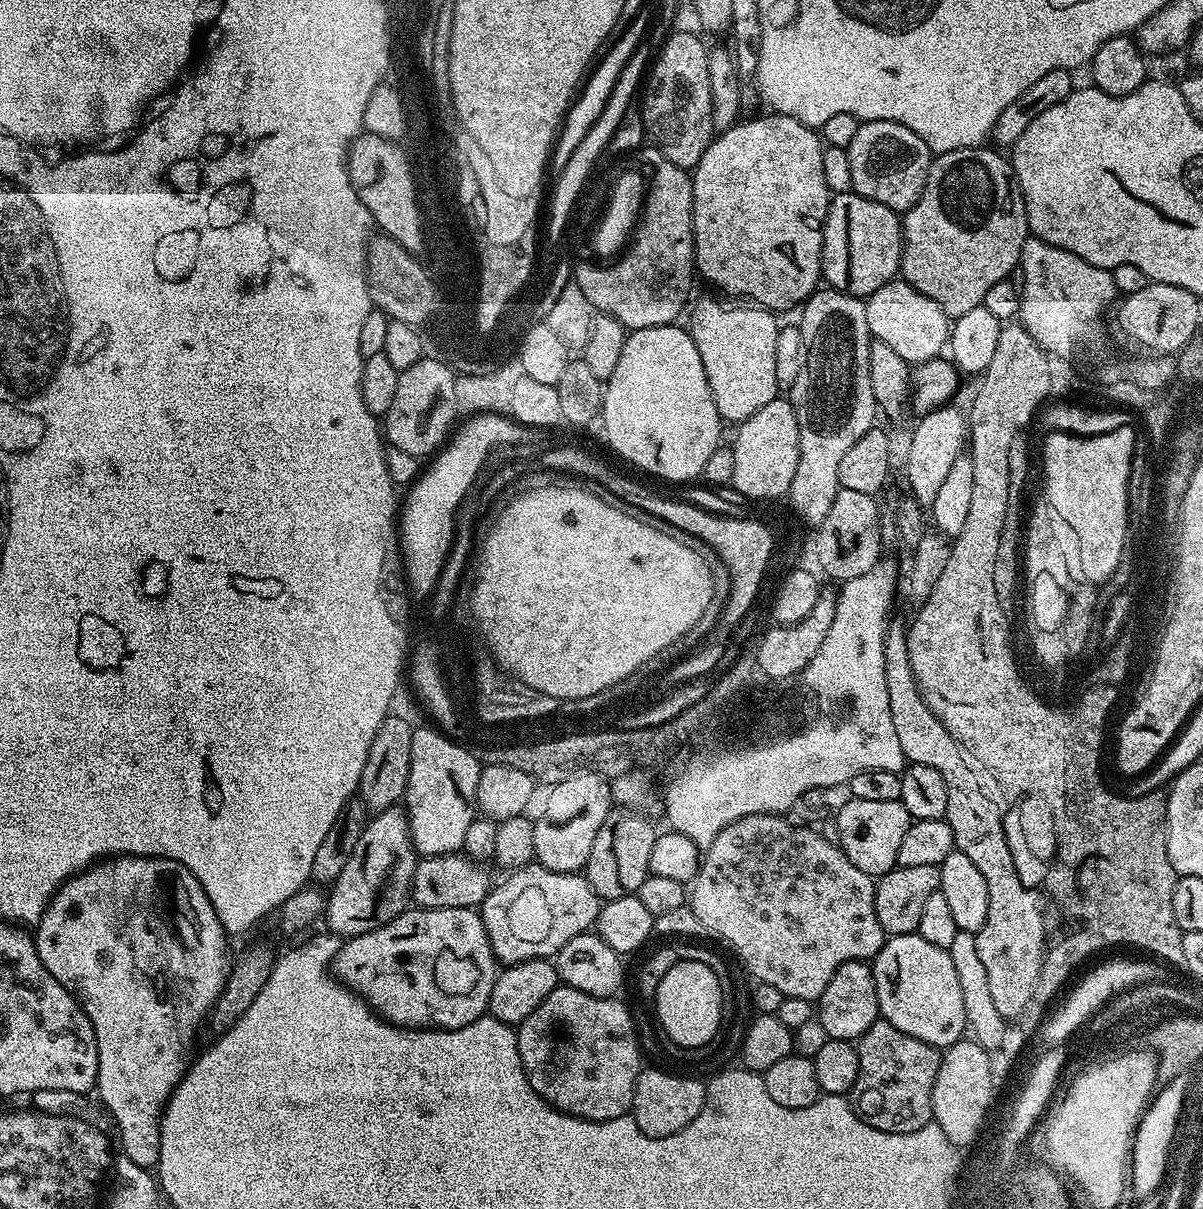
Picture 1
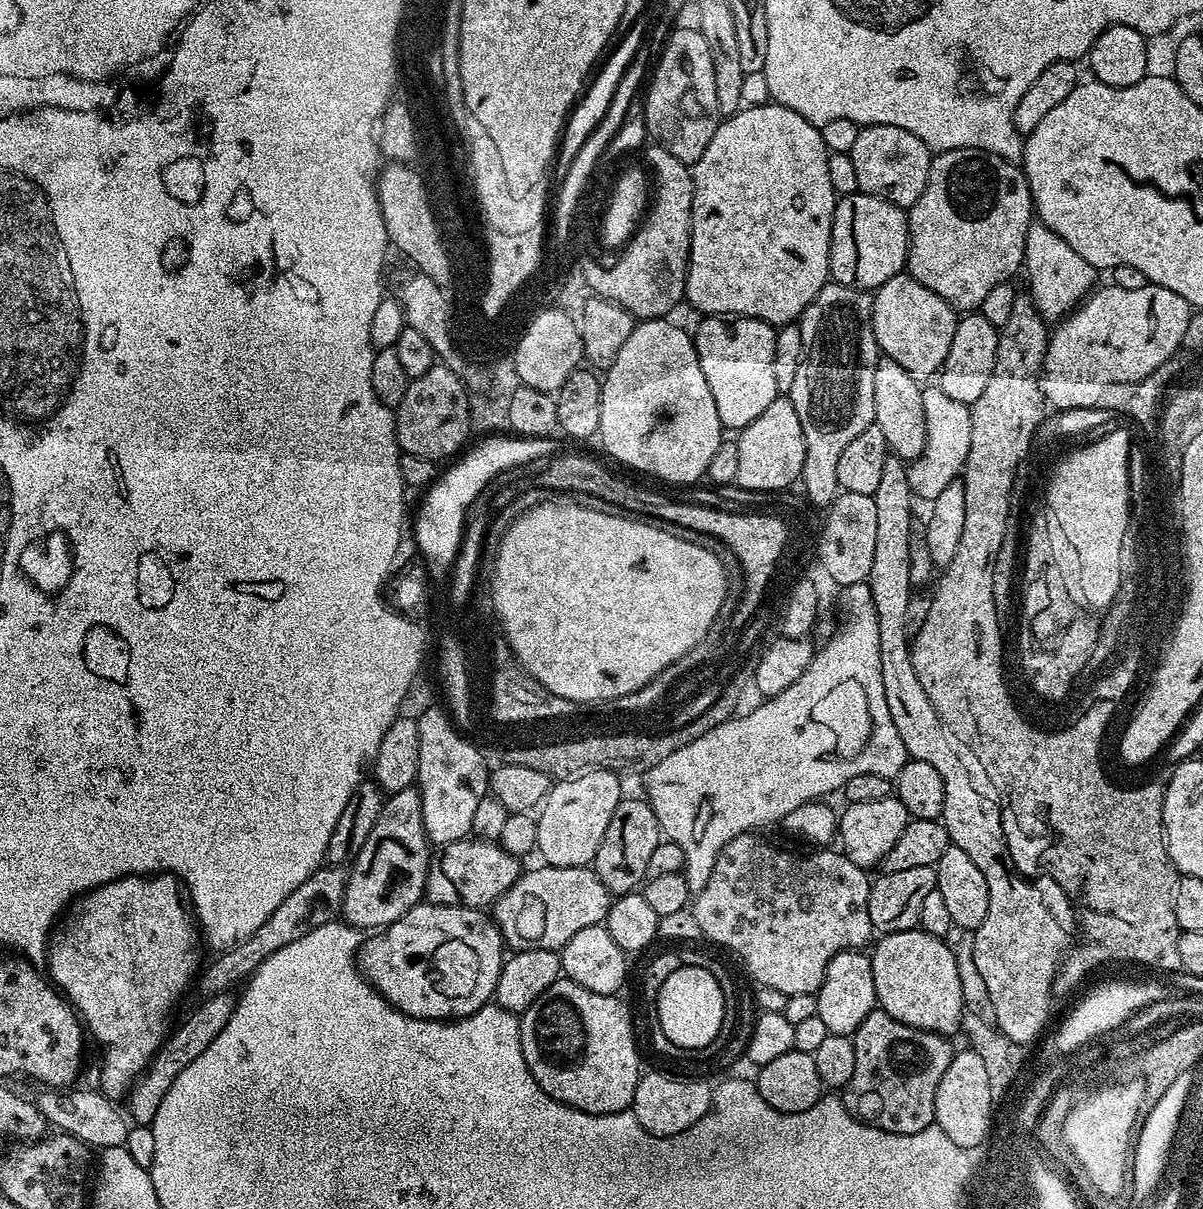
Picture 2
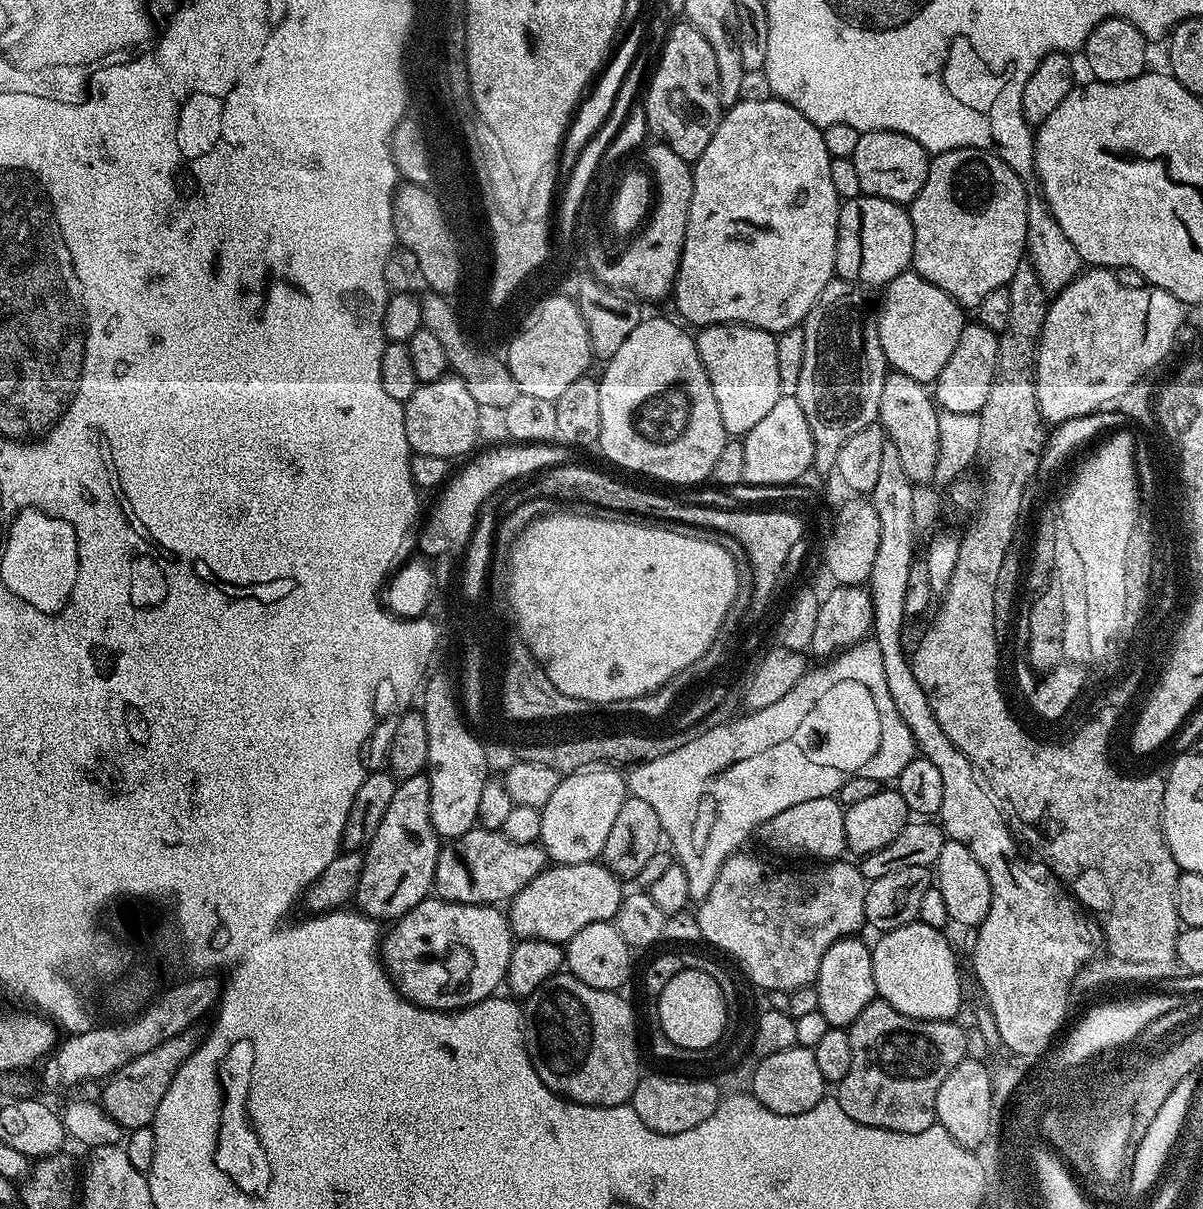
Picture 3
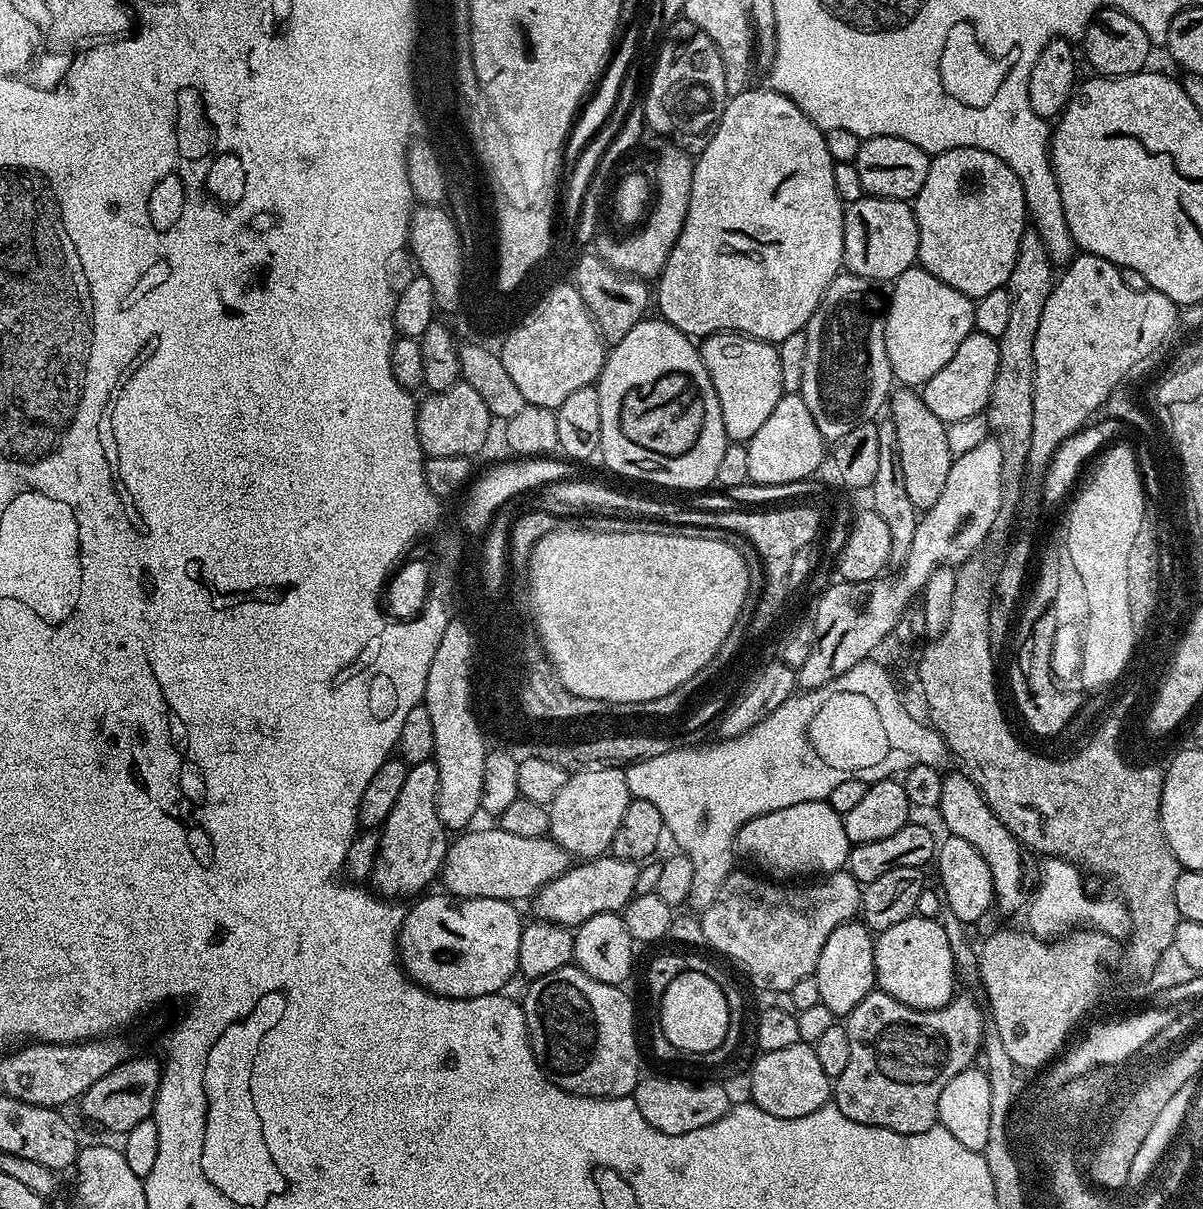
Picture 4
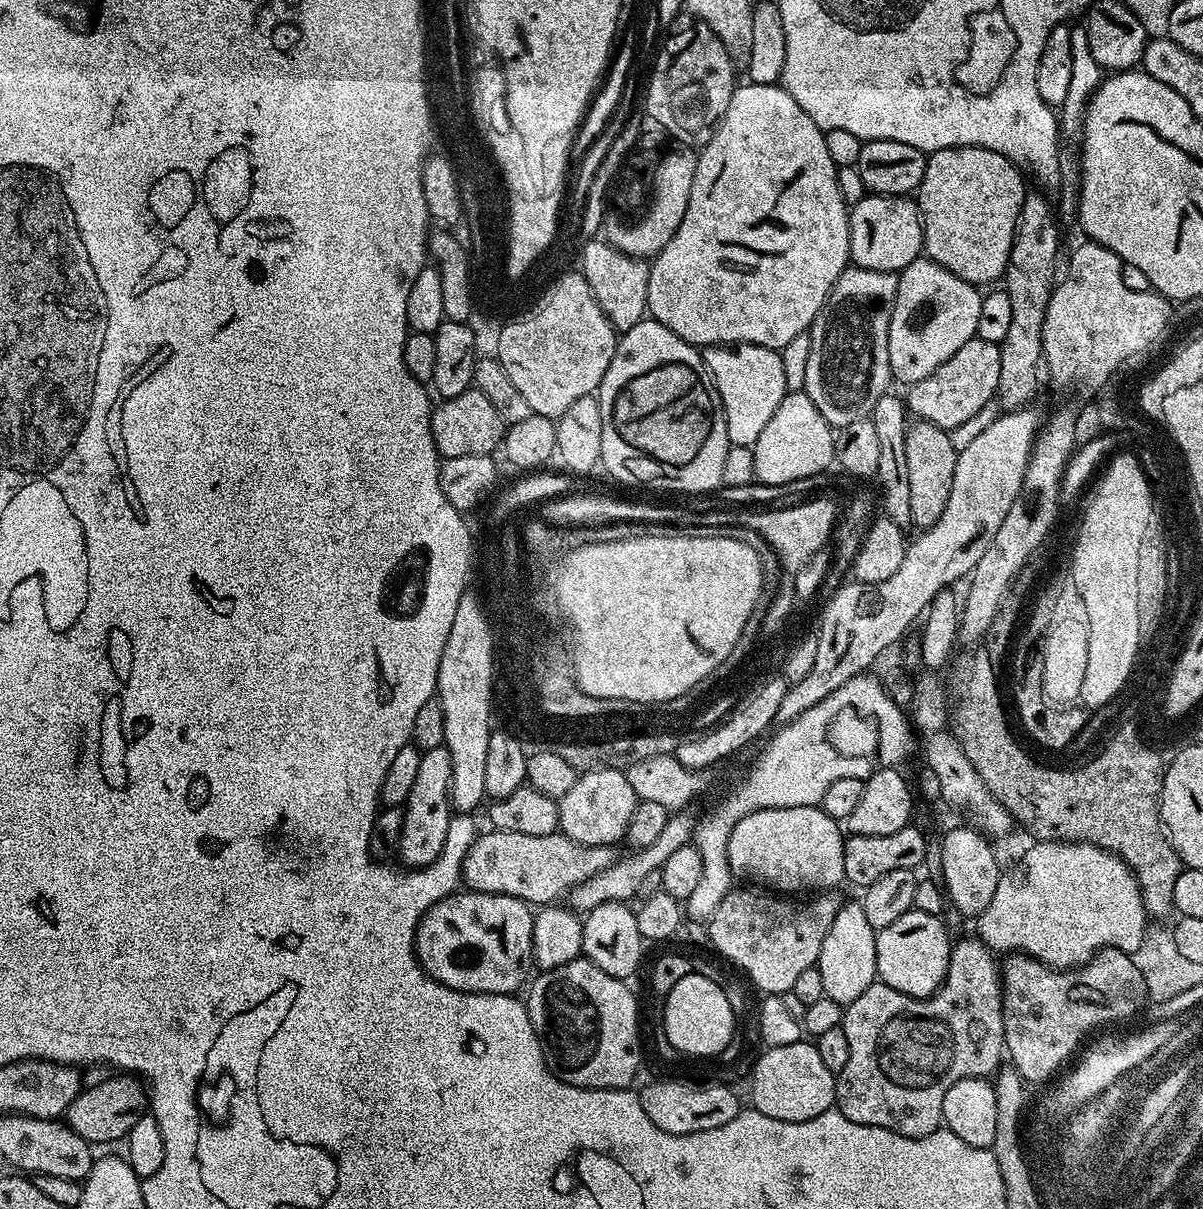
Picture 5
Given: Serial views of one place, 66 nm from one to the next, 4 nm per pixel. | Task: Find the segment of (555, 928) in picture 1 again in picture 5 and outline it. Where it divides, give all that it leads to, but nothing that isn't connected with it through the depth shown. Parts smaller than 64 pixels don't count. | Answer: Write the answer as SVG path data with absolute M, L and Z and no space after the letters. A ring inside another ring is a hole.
M680 810L675 814L669 815L666 826L662 826L662 834L658 834L658 838L653 844L645 848L629 851L627 853L629 856L626 860L618 858L606 870L594 874L594 878L574 886L566 897L572 911L577 914L586 914L606 902L632 902L632 899L635 901L640 896L642 881L653 870L660 870L666 862L666 858L670 858L670 854L674 854L674 850L678 850L678 846L686 846L693 839L698 824L695 819L692 821L687 816L688 814L687 811Z

